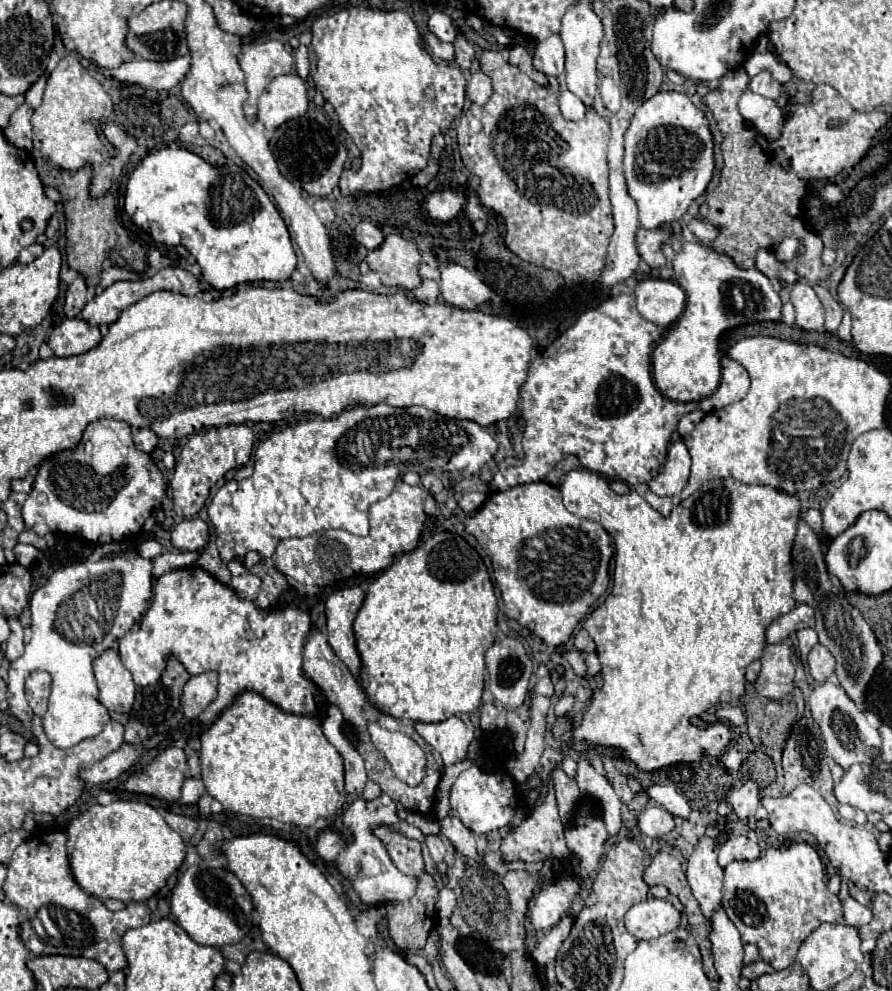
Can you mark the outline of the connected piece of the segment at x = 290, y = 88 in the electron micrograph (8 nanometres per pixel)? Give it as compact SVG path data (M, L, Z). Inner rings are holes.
M281 75L261 93L255 119L265 129L275 131L281 123L303 117L307 113L307 105L305 81L299 75Z

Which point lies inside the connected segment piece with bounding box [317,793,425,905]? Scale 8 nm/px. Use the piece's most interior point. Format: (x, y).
(364, 861)

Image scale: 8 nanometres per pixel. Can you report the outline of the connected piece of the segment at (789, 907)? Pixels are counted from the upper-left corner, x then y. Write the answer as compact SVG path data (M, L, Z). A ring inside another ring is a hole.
M792 843L784 849L769 847L755 861L733 861L725 867L721 905L741 933L743 943L759 947L759 955L773 969L787 969L805 937L821 923L843 923L843 907L837 895L829 893L826 871L817 847L811 843Z

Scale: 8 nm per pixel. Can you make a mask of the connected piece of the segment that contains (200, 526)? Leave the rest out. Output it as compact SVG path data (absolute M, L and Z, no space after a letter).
M183 519L175 525L171 533L171 541L181 551L201 551L211 537L211 527L201 519Z

